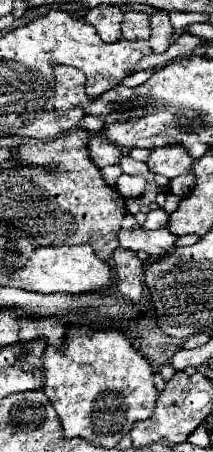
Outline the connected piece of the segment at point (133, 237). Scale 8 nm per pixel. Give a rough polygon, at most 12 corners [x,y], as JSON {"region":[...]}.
{"region":[[122,228],[118,242],[132,252],[166,256],[176,236],[166,228]]}

